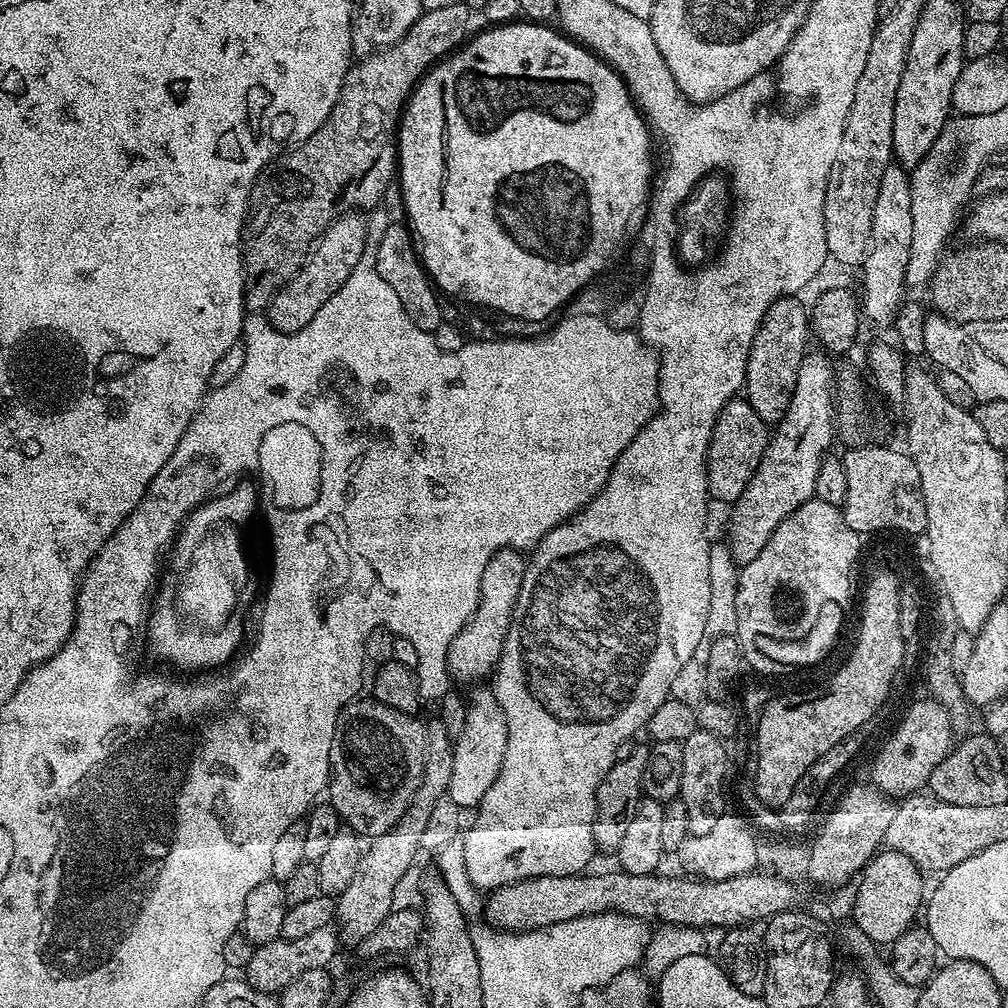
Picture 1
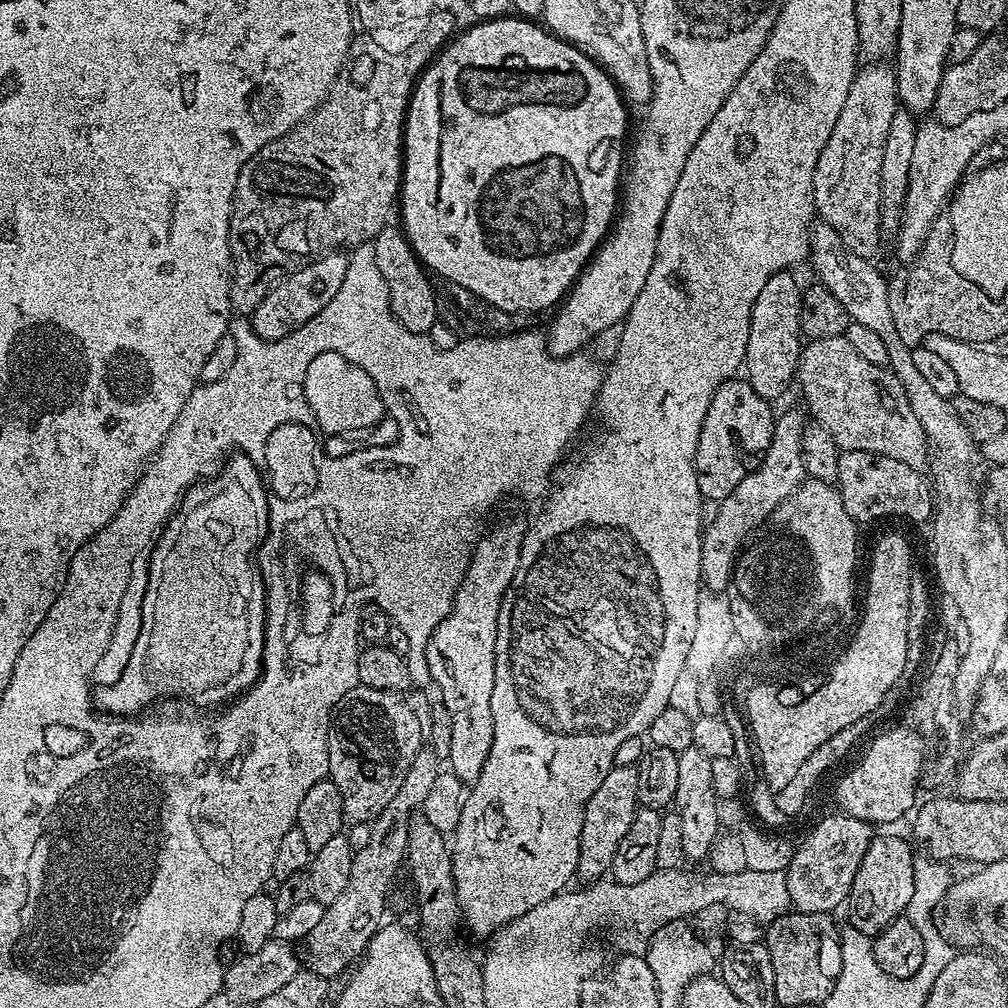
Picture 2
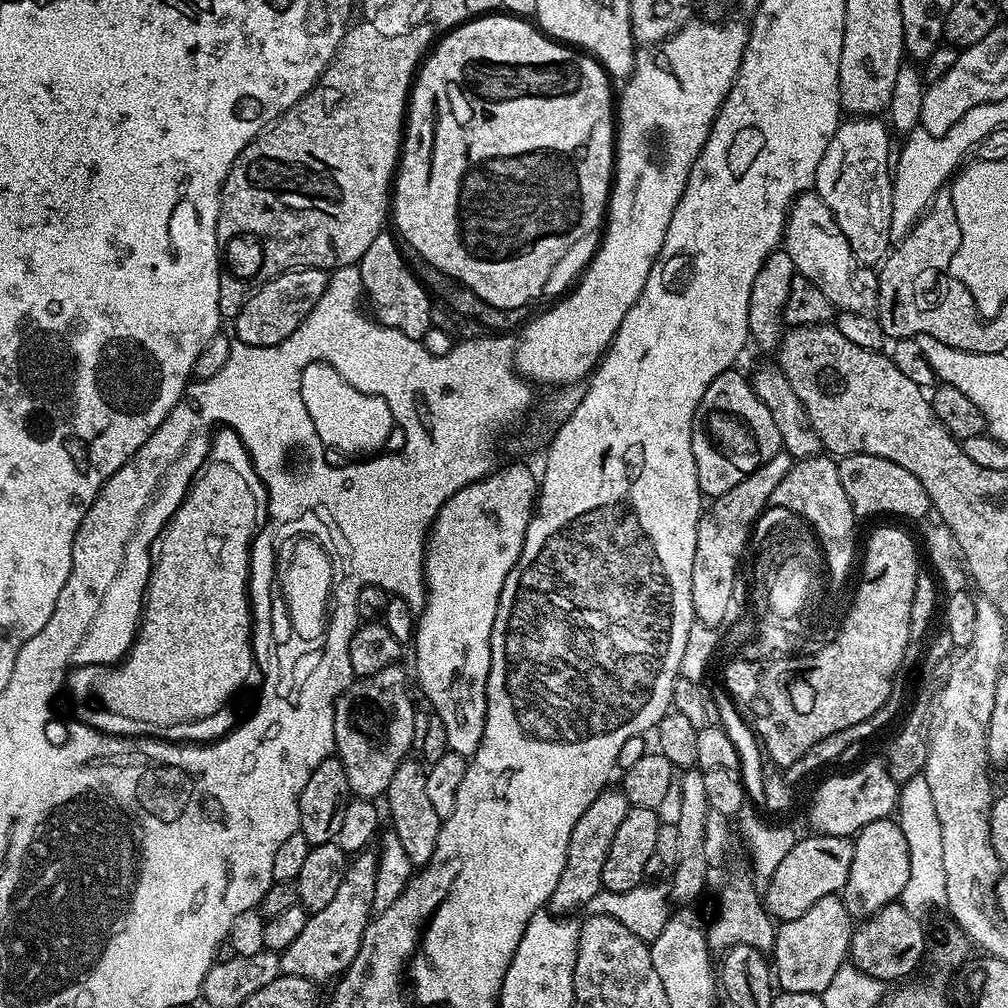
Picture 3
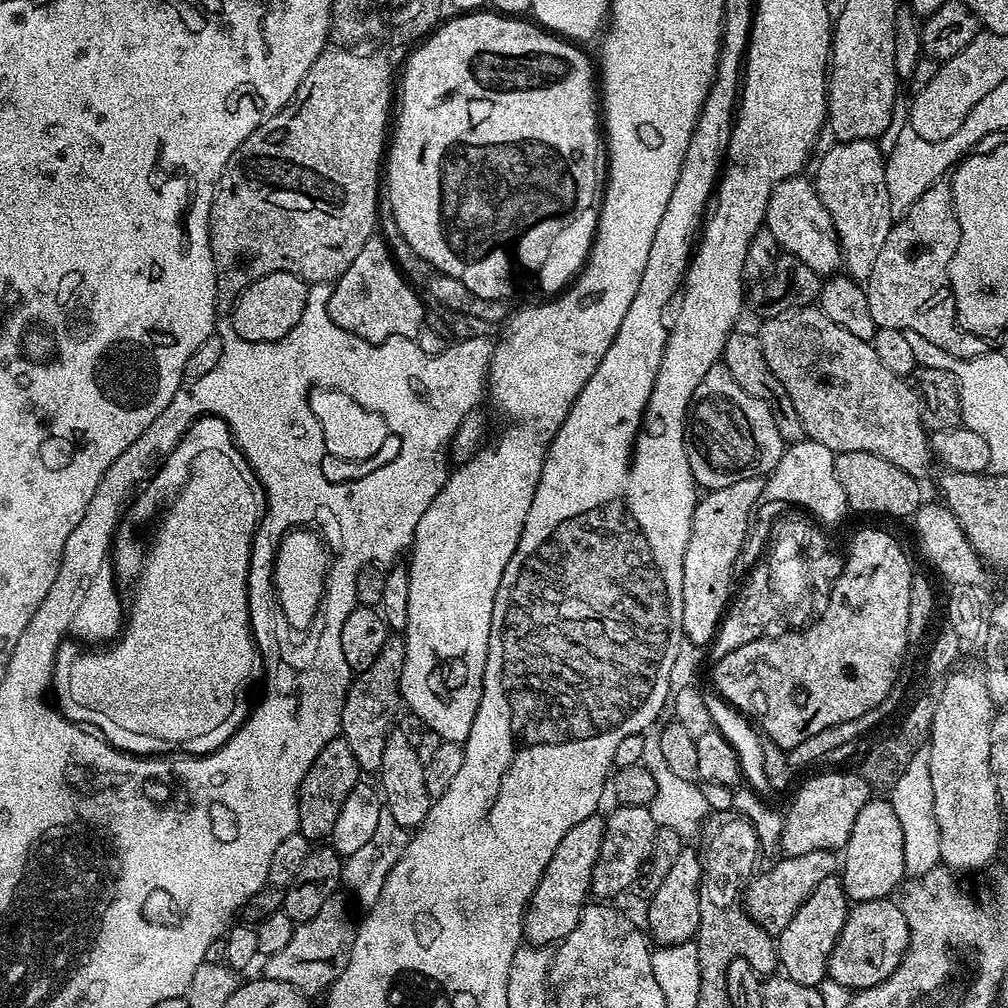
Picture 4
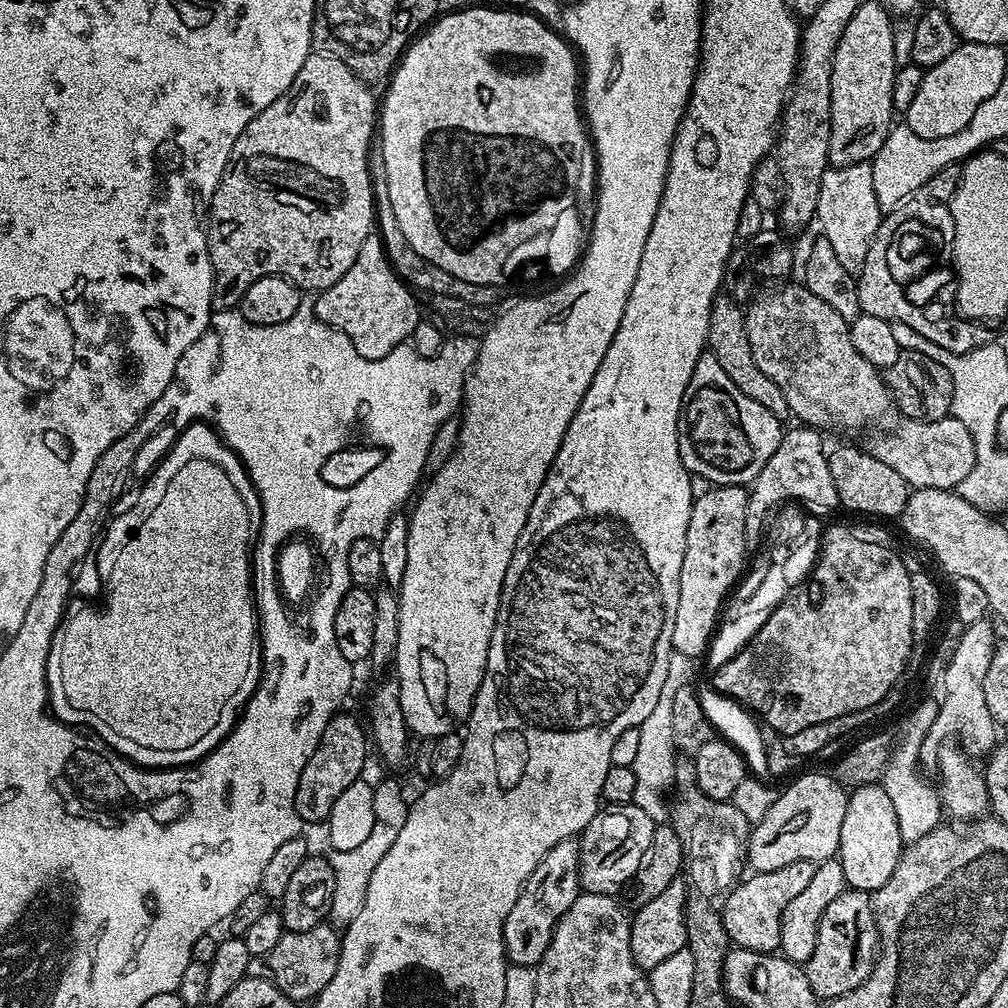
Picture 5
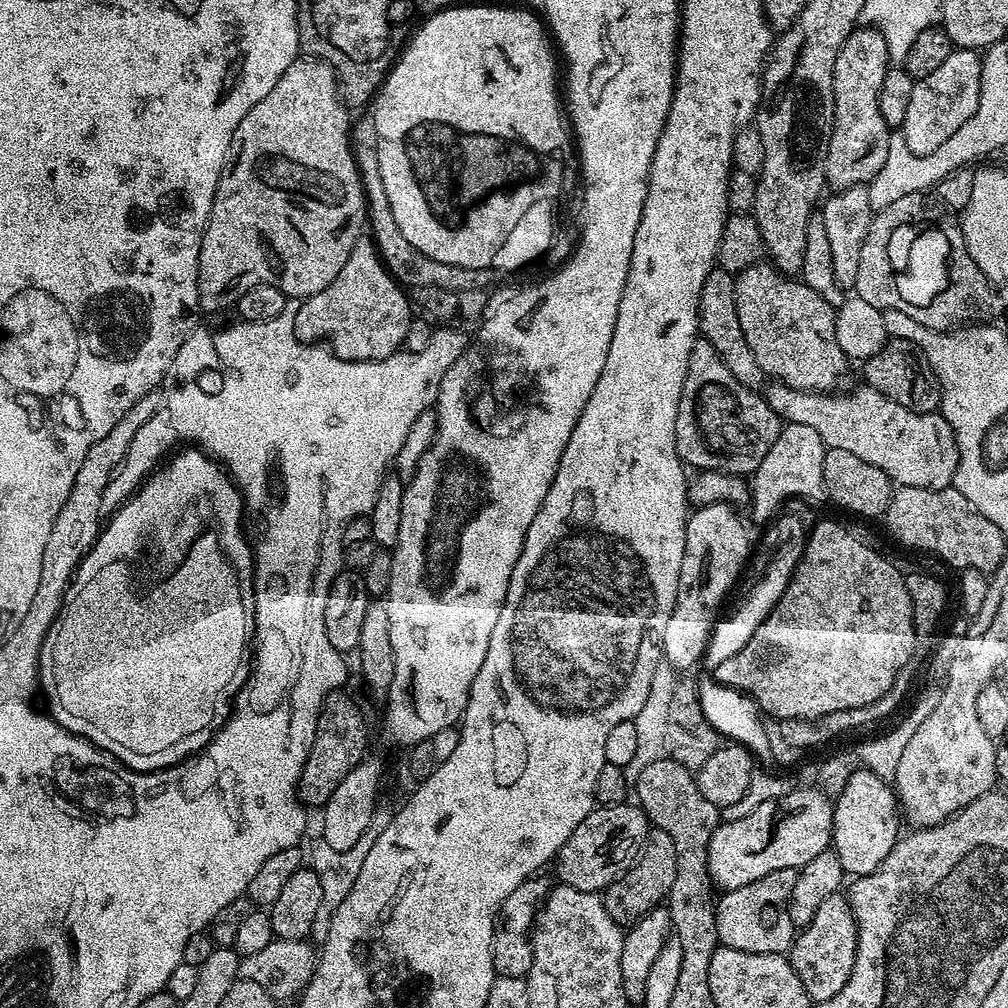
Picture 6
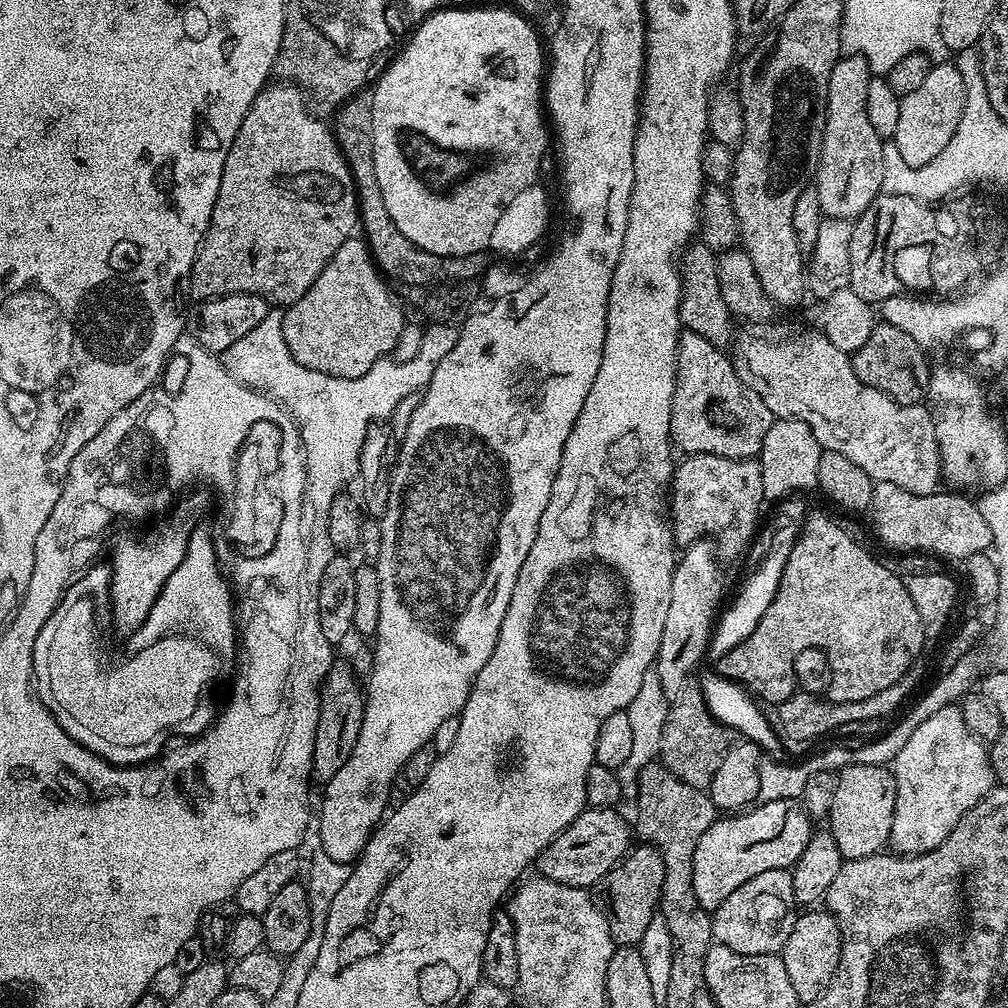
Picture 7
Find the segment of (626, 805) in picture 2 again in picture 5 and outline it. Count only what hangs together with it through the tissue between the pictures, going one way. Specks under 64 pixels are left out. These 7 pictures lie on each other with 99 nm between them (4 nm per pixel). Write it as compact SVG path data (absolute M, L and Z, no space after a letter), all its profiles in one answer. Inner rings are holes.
M573 838L558 842L550 850L546 850L546 858L534 866L534 874L526 878L522 890L518 894L518 902L510 909L504 919L504 954L509 965L517 964L527 968L535 968L542 954L552 941L556 922L570 910L577 896L581 895L580 887L580 842Z

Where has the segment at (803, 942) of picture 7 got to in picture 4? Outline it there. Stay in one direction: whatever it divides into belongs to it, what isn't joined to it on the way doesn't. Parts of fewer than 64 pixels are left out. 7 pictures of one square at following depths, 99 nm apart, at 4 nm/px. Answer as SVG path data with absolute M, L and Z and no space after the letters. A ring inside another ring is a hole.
M895 899L861 900L853 903L842 926L842 934L828 959L827 979L849 990L873 988L882 983L902 962L908 949L908 923Z

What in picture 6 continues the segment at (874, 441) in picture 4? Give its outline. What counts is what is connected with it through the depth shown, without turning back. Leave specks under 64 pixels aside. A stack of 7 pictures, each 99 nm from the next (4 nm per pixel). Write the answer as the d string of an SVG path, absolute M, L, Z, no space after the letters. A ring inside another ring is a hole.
M768 262L746 266L746 270L735 273L734 279L738 322L765 377L794 390L831 393L850 367L838 338L834 338L833 304L818 290L810 290L803 280L777 272Z

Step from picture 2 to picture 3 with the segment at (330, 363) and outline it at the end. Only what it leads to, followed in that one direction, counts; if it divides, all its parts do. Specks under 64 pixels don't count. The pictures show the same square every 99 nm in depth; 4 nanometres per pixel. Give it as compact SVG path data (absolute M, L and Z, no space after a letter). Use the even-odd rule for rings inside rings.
M318 361L304 367L299 380L299 393L310 414L313 435L323 441L325 447L340 449L346 456L370 456L381 451L396 425L393 411L381 395L370 395L349 383L332 364Z

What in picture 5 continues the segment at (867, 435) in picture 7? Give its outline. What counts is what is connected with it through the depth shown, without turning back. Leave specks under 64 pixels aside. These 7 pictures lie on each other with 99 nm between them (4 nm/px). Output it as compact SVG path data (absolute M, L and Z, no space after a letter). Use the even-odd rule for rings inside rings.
M949 414L938 422L925 420L910 420L907 418L899 421L893 432L884 432L876 436L870 445L870 451L878 462L886 462L908 484L909 489L917 488L946 488L959 489L962 478L974 470L976 451L974 438L970 438L970 430Z

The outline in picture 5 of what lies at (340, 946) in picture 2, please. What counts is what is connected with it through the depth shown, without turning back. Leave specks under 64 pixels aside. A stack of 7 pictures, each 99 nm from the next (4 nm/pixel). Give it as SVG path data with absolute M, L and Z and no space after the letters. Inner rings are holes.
M321 922L318 926L301 932L285 931L284 937L274 945L270 954L250 961L249 973L272 980L274 986L278 986L278 990L282 990L282 994L286 994L286 998L293 1002L315 1001L320 991L330 982L330 978L334 978L334 970L338 970L340 937L341 933L328 922Z

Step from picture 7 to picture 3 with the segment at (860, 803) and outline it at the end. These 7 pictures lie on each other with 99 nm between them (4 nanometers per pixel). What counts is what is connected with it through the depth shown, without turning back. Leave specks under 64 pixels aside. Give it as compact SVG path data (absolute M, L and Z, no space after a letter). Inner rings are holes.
M895 819L870 822L854 837L852 846L854 862L850 862L850 878L842 889L842 899L853 921L863 922L887 904L900 899L906 882L910 882L910 850L906 846L906 834L902 834Z

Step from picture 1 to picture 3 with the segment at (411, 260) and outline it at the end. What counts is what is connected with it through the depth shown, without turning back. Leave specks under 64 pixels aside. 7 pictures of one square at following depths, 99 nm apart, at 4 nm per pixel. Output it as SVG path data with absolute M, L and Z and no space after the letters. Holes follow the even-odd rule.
M385 230L378 234L378 238L374 238L374 242L370 242L366 254L362 254L358 267L362 274L366 304L372 307L371 315L383 327L398 330L411 340L423 341L428 329L432 327L434 300L420 277L412 271L409 261L404 261L399 247L401 245L397 237Z

